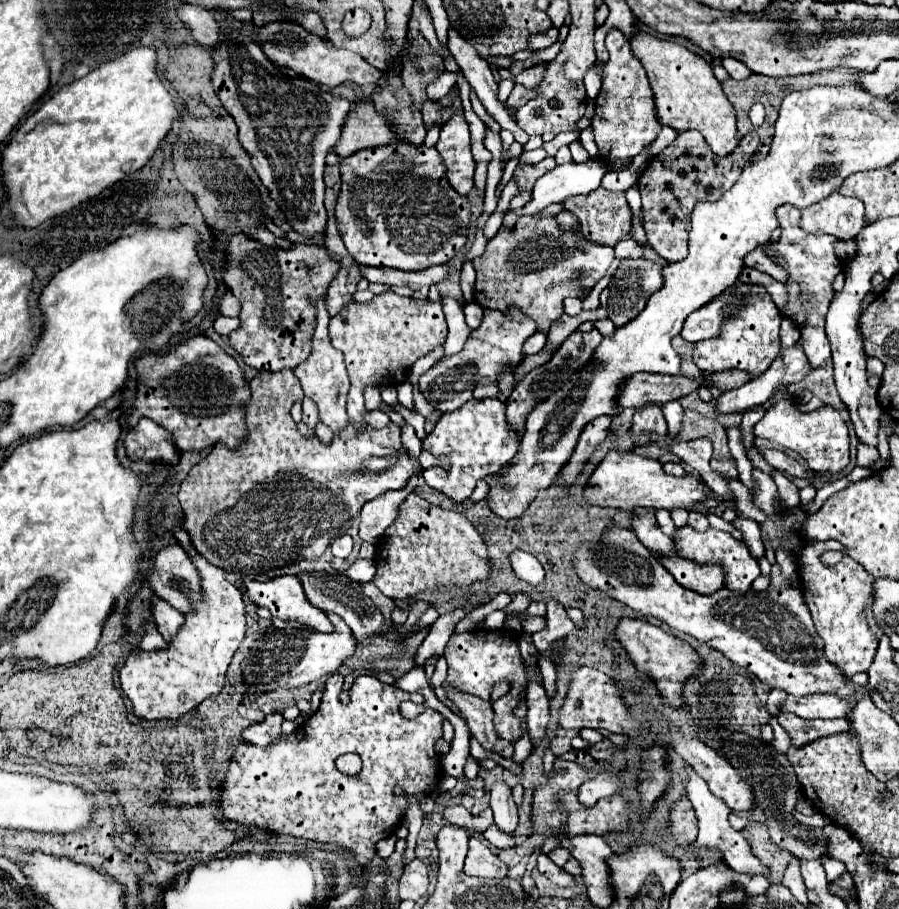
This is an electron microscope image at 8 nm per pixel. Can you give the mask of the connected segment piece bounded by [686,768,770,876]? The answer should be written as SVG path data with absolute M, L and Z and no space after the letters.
M688 768L688 774L690 774L690 780L688 780L686 790L688 790L688 798L690 798L690 802L692 802L694 810L696 810L698 828L700 828L700 834L698 834L698 838L696 838L696 840L698 840L698 846L718 846L718 848L724 852L726 864L728 864L732 870L736 870L736 872L742 872L742 874L748 874L748 876L768 876L768 874L770 874L770 872L768 872L768 866L762 864L762 862L750 852L750 846L748 846L748 842L744 840L742 832L738 832L738 830L734 830L734 828L730 826L730 822L728 822L728 814L730 814L728 806L708 790L708 784L706 784L692 768Z

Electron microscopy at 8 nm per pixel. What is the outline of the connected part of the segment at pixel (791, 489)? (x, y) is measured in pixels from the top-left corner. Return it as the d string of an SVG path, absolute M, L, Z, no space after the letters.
M774 470L774 472L770 472L770 476L772 476L772 480L776 482L776 484L780 484L780 496L784 498L784 502L786 502L786 506L788 508L794 508L794 506L798 506L800 504L800 498L798 498L798 488L786 478L786 476L782 476L782 472L778 472L778 470Z

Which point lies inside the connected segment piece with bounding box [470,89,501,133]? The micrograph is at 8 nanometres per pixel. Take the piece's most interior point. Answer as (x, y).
(476, 104)

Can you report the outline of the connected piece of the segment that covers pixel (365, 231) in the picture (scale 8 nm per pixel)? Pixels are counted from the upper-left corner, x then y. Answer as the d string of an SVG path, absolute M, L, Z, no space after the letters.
M396 142L358 150L356 154L342 160L340 174L342 186L336 202L336 222L350 256L358 264L388 266L398 270L424 270L448 262L466 244L470 202L468 198L452 190L444 174L444 162L440 162L436 148L408 148L408 144L404 142Z

